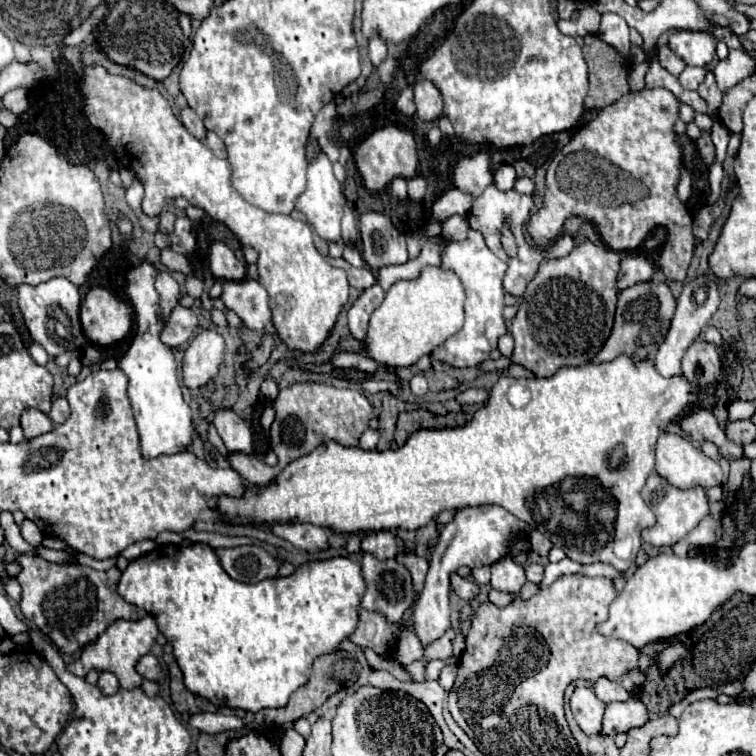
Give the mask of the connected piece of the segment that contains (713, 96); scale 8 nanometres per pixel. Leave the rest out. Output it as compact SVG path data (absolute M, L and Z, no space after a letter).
M710 70L706 72L706 80L700 84L698 92L700 92L700 96L708 102L708 114L710 114L710 116L716 116L718 106L720 106L720 102L722 102L722 92L718 90L716 80L714 80L714 74L712 74Z

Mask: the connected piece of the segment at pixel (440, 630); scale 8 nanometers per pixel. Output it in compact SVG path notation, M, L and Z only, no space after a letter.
M476 506L476 508L462 508L456 512L454 522L442 528L440 540L430 558L430 570L426 574L424 590L416 602L414 610L414 632L424 646L440 638L450 628L450 610L448 610L448 588L450 588L450 574L456 572L460 566L484 566L494 564L502 556L508 554L510 536L512 532L530 534L532 526L518 520L516 516L508 514L500 506Z

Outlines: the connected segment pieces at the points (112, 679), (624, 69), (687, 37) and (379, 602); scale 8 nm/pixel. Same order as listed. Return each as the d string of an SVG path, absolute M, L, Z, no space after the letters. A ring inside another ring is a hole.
M100 672L100 678L98 678L98 684L96 684L96 686L98 686L98 688L100 688L100 692L102 692L102 694L106 694L106 696L116 694L116 692L118 692L118 688L120 688L118 678L116 678L112 672Z
M588 34L584 38L584 58L588 64L588 96L586 96L586 110L604 108L624 94L630 92L628 84L628 70L630 64L612 50L606 42L602 42L596 34Z
M678 30L670 36L668 46L688 66L706 66L716 54L716 38L700 30Z
M364 554L360 564L368 586L362 598L362 608L384 614L388 622L400 622L406 608L414 604L410 572L396 560L382 562L372 554Z

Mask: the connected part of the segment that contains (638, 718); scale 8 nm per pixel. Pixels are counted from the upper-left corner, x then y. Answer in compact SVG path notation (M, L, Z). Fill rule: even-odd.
M630 696L628 702L610 702L604 714L604 728L602 734L616 736L618 732L628 732L630 728L644 726L650 714L642 700Z

